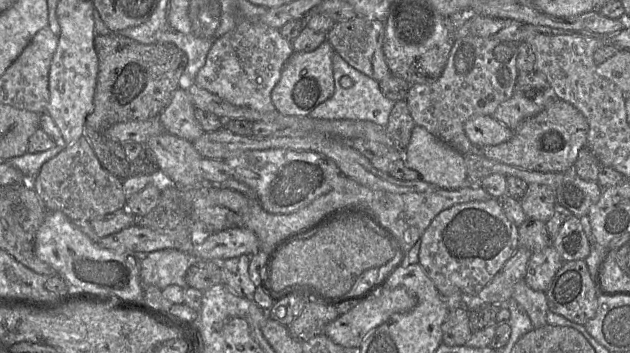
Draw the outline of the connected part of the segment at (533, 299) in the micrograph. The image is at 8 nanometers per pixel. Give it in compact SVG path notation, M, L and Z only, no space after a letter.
M520 280L514 287L512 298L529 316L533 328L541 328L548 324L546 315L549 307L544 292L535 291L524 280Z

